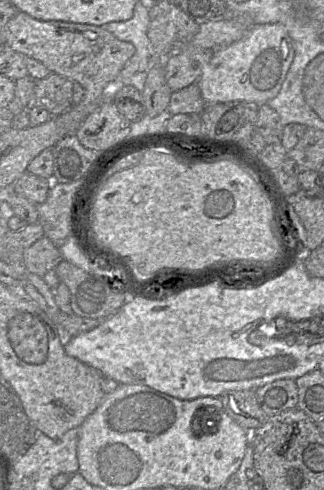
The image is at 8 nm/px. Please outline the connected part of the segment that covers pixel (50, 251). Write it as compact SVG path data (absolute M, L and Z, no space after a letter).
M45 236L25 248L23 252L24 266L39 277L55 269L62 260L59 248Z

